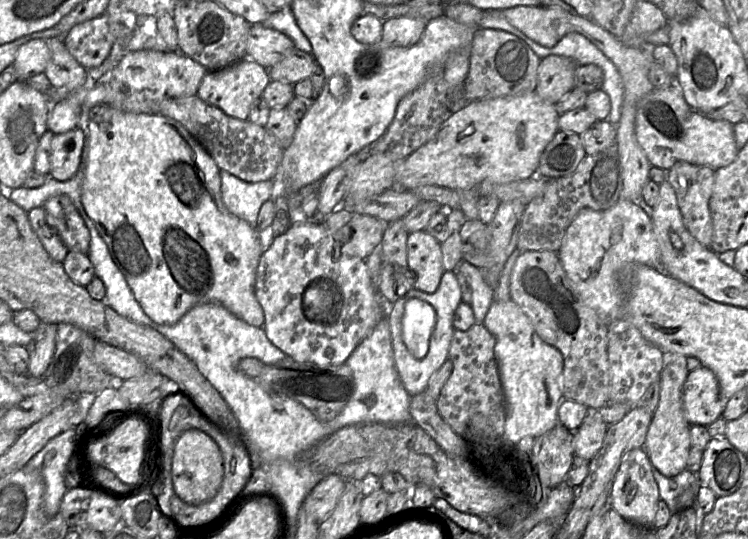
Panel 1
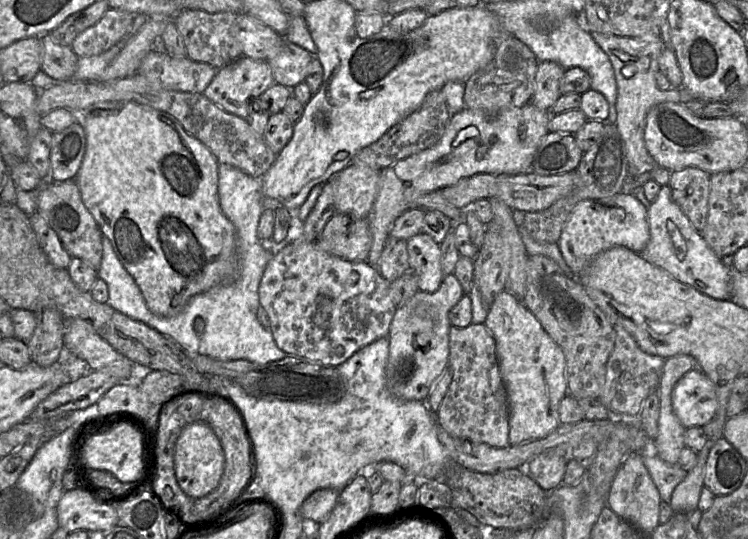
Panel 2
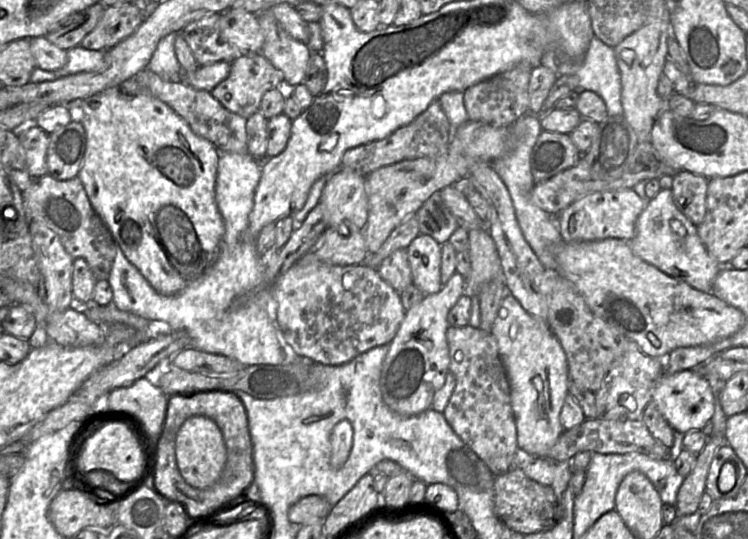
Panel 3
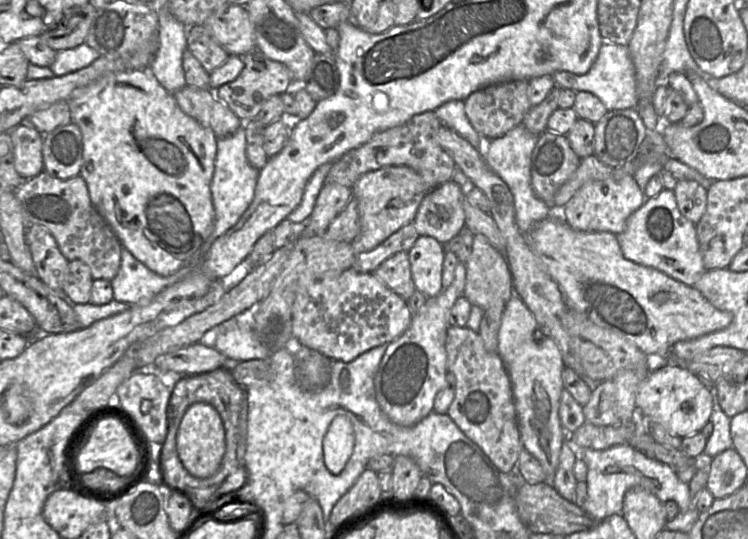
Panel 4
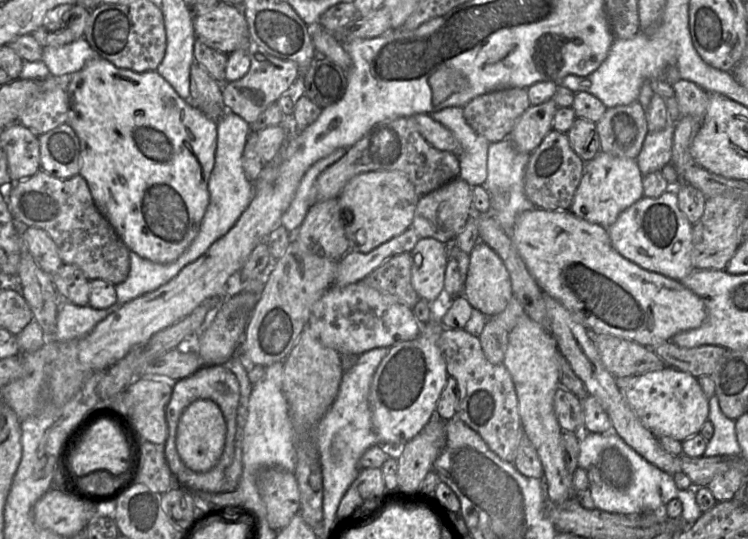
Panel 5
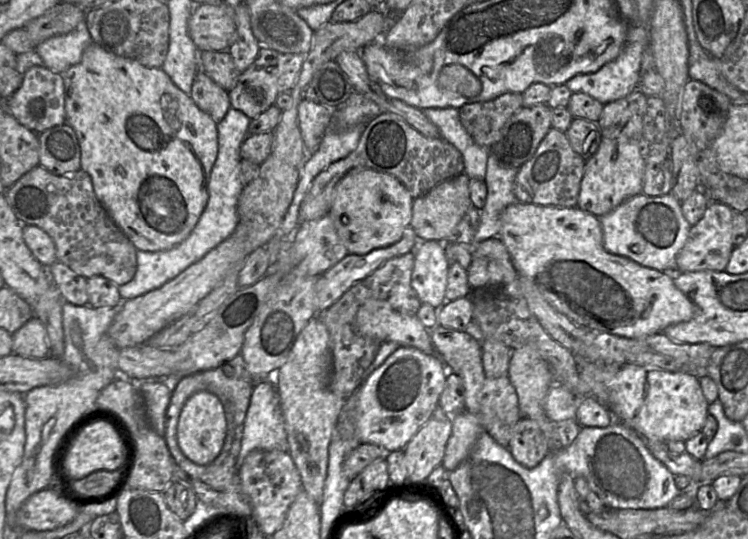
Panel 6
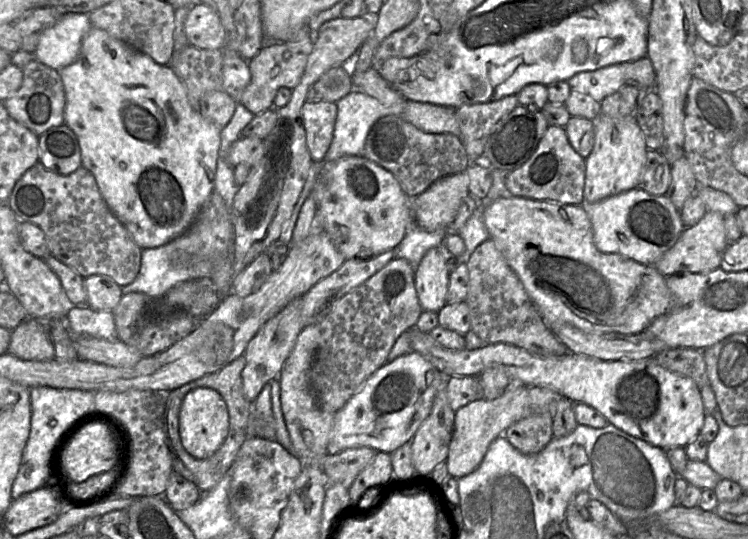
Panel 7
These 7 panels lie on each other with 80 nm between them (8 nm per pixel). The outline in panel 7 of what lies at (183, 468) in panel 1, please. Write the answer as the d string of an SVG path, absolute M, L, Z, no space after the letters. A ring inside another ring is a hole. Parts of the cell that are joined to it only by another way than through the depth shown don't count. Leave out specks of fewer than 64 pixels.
M198 387L184 397L179 412L179 435L185 450L196 459L210 457L223 443L229 428L226 403L214 389Z

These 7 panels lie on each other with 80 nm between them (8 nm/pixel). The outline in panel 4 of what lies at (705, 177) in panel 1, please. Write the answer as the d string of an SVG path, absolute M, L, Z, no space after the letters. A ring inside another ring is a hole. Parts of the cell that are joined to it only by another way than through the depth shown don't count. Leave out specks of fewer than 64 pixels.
M678 180L673 192L681 214L697 224L706 210L707 189L696 181Z

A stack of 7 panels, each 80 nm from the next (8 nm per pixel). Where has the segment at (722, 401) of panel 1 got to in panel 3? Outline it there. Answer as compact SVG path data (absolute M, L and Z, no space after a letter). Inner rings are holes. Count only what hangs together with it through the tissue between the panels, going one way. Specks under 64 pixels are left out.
M683 370L673 374L663 373L654 386L651 401L656 404L668 424L679 434L702 430L715 412L711 386L696 370Z

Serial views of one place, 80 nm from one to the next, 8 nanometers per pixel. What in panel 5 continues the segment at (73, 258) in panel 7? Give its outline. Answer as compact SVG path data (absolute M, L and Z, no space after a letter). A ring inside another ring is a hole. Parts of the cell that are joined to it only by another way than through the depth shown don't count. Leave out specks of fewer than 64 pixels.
M40 169L33 176L15 182L11 188L6 189L6 200L17 222L46 231L55 242L63 263L78 266L89 281L102 279L117 285L127 278L130 271L129 249L96 208L88 184L80 174L60 179Z

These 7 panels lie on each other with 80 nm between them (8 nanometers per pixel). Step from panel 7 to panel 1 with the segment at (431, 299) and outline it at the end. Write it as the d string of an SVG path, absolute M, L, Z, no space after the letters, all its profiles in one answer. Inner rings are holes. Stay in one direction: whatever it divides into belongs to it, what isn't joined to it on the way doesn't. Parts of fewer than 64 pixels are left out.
M425 230L409 233L407 267L414 275L414 289L432 294L444 273L441 244Z

